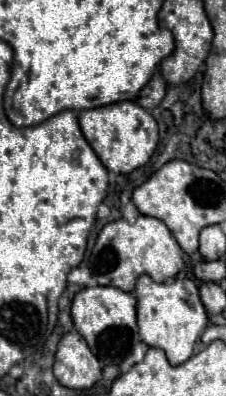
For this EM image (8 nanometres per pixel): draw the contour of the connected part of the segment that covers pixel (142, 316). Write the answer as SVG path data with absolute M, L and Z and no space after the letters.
M141 275L135 283L137 299L137 325L141 341L149 347L159 347L165 351L171 365L181 365L193 355L193 345L207 327L207 311L199 299L195 281L173 279L165 283L155 283L151 277Z

